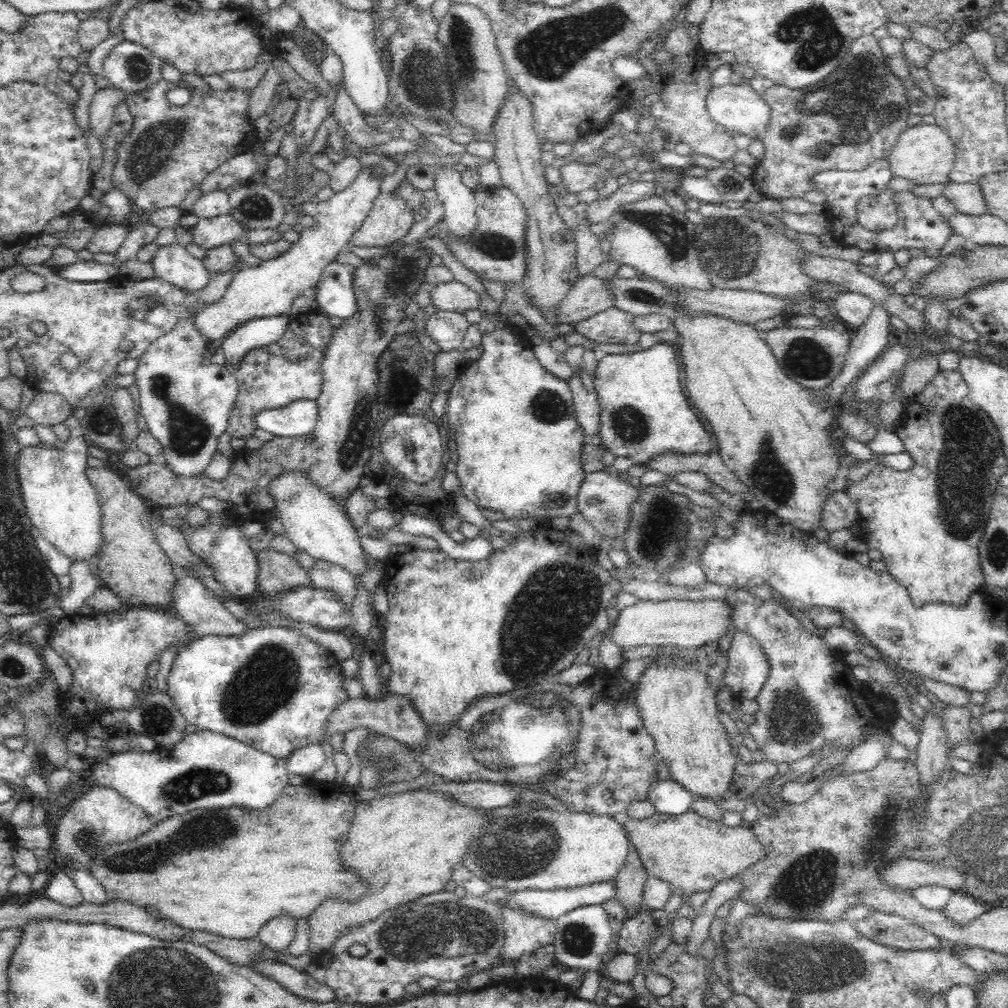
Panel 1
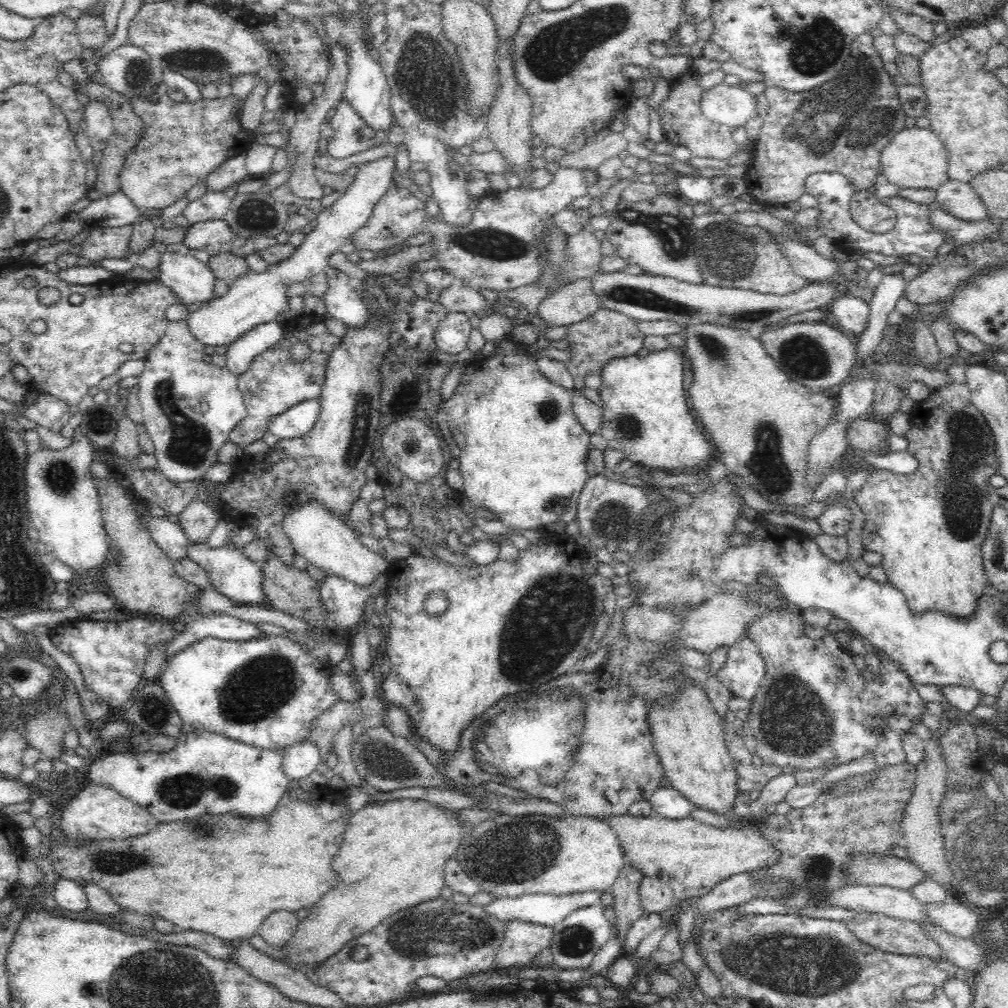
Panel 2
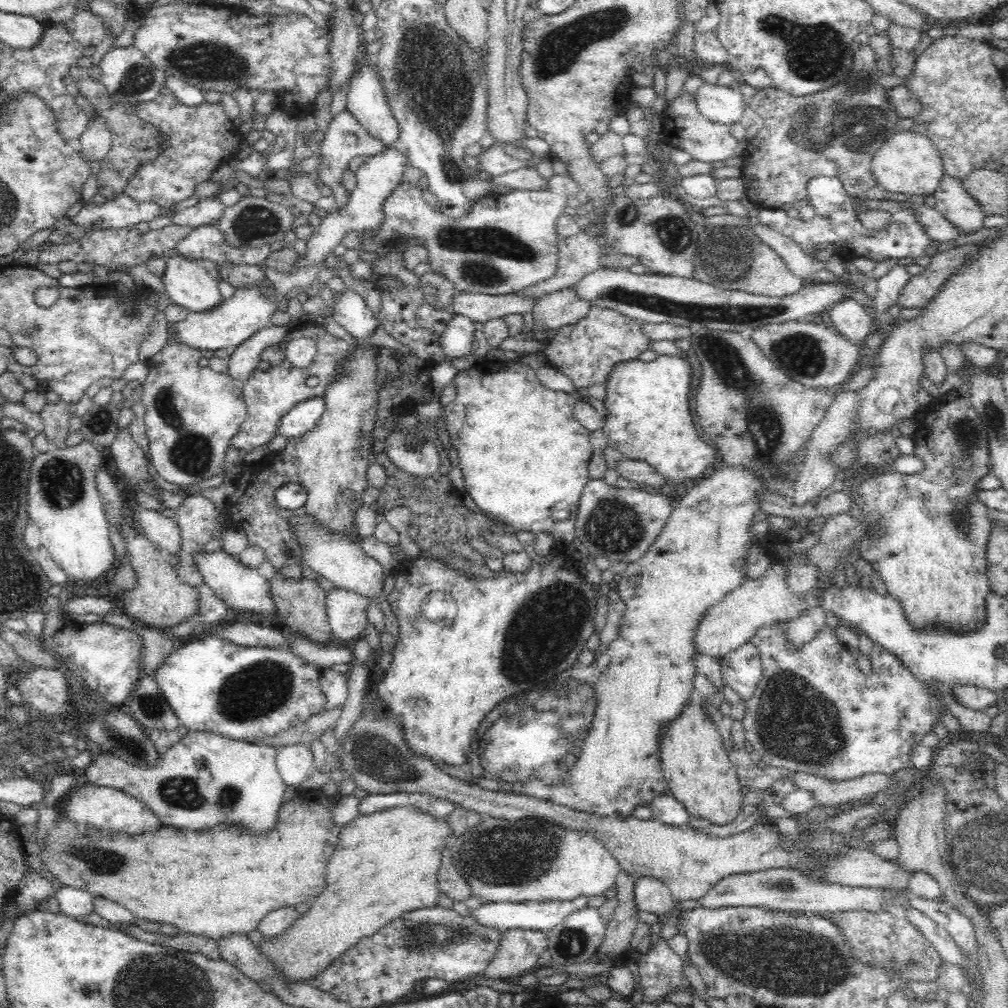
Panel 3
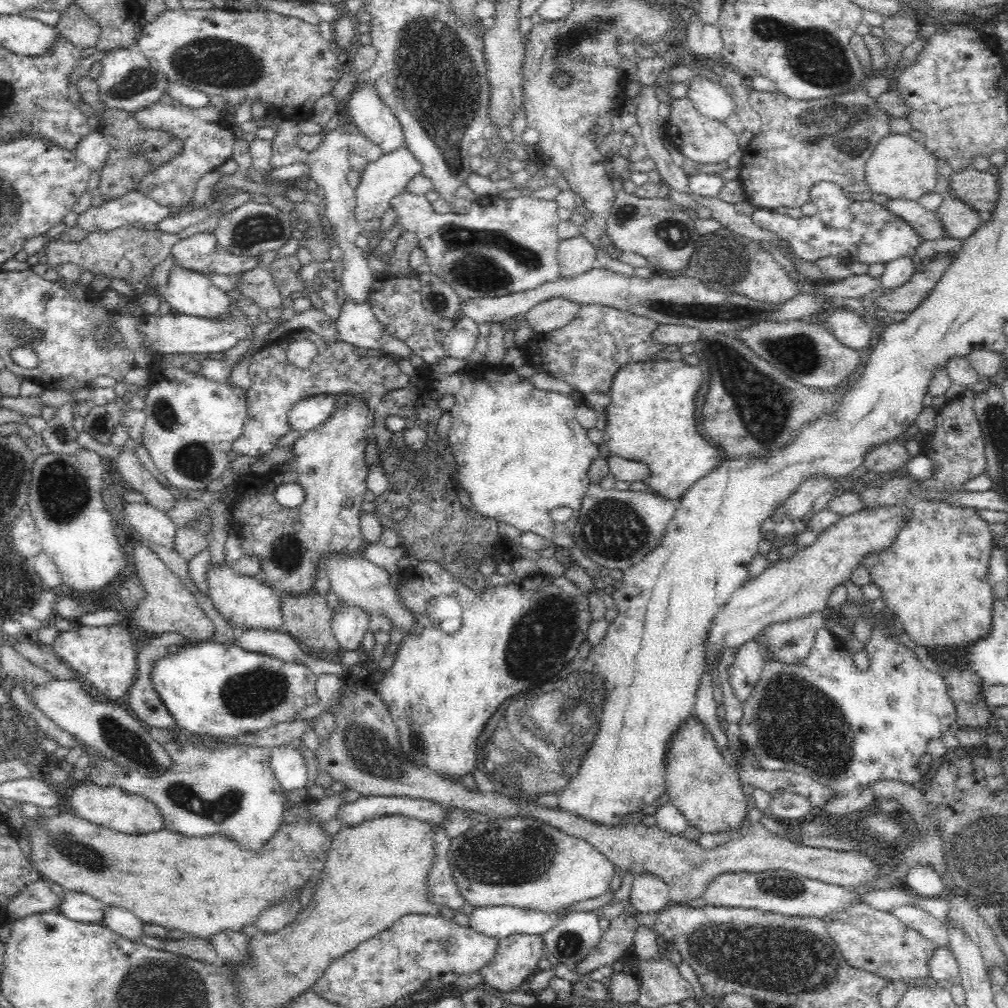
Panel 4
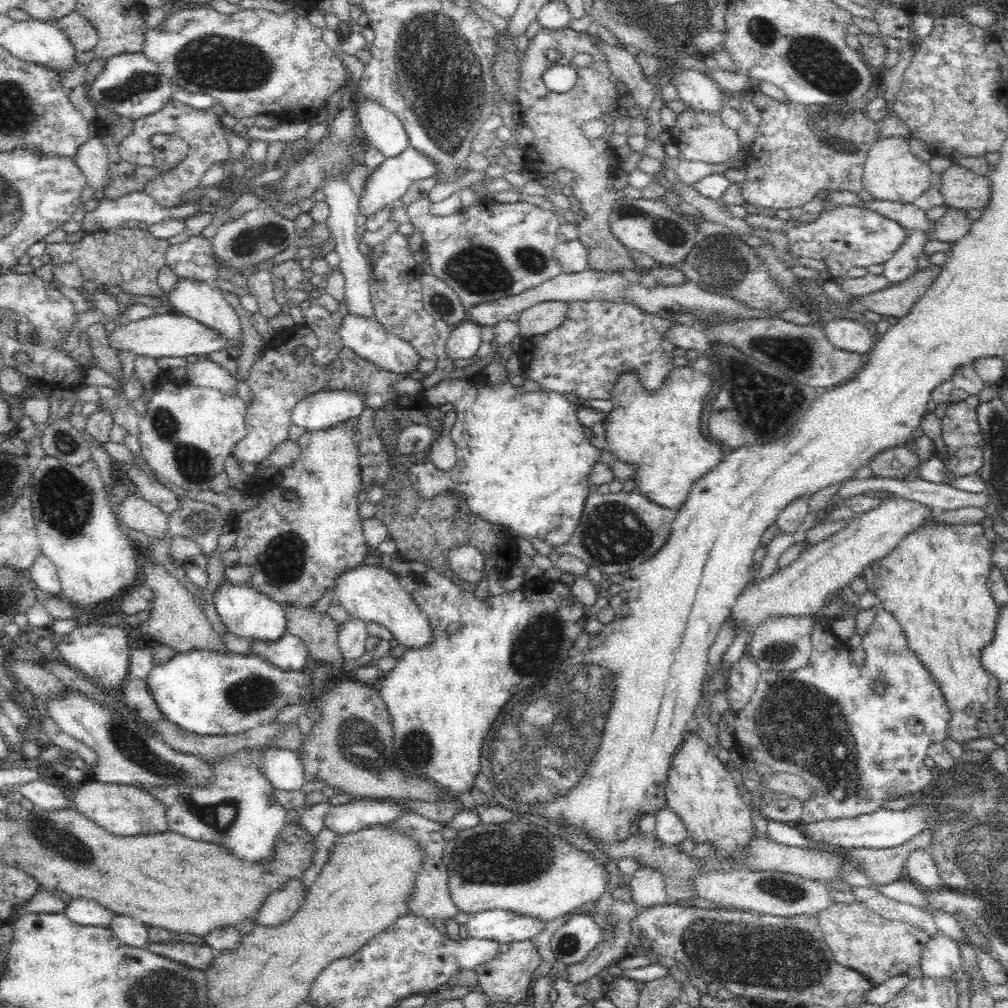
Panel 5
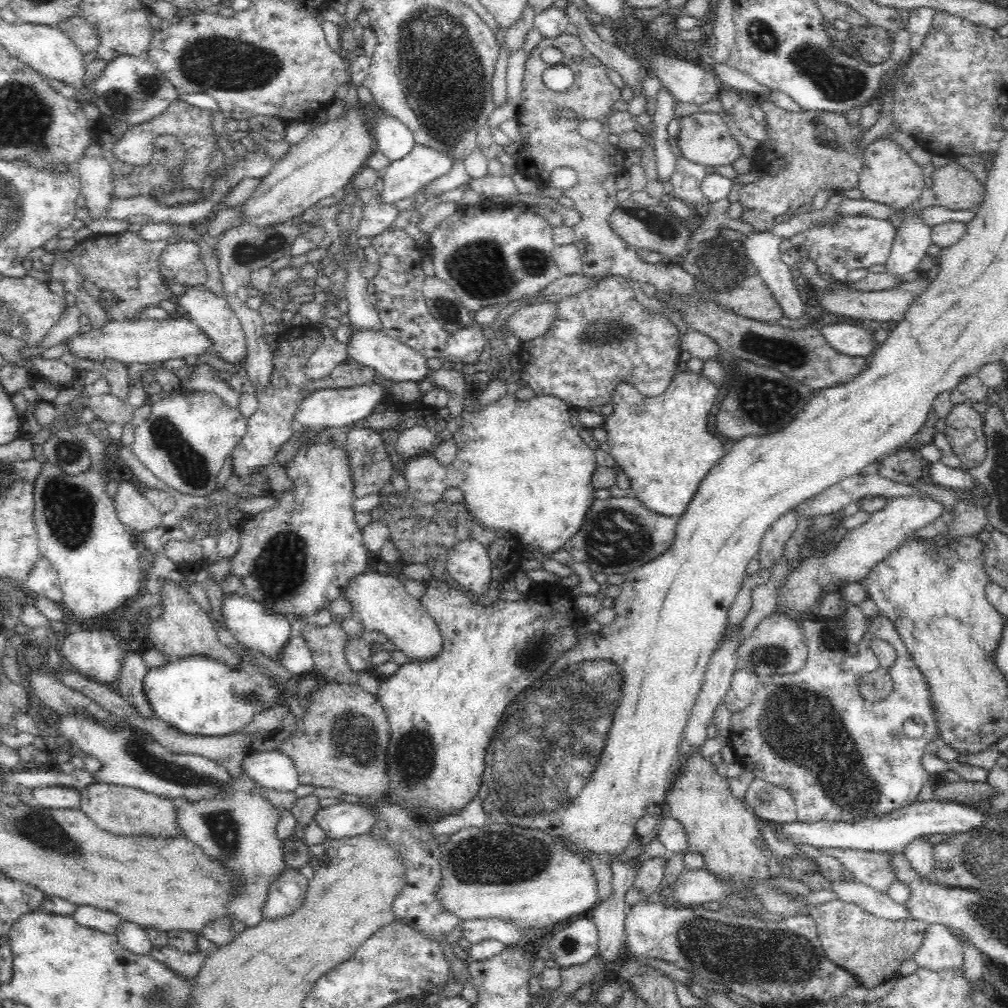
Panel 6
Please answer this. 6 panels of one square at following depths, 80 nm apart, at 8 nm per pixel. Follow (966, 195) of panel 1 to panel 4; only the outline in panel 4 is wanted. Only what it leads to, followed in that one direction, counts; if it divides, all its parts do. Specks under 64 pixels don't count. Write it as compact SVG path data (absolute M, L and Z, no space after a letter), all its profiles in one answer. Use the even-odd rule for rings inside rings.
M938 161L938 178L935 193L942 196L942 203L935 211L944 225L948 238L967 239L973 235L982 224L982 219L976 209L970 204L958 199L950 189L952 168L944 161Z

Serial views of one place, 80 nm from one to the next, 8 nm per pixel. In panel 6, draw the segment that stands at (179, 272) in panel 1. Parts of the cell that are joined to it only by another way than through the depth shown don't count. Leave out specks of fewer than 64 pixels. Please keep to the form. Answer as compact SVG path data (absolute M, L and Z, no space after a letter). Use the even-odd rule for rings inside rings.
M204 285L185 286L185 292L173 297L177 308L182 308L196 326L213 342L214 351L230 364L238 364L247 355L246 335L240 319L228 301L212 293Z

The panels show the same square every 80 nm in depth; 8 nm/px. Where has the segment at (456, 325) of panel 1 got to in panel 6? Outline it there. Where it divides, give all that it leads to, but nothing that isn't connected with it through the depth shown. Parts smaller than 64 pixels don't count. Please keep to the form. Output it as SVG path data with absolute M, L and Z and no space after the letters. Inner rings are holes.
M478 324L464 326L447 338L443 358L453 363L476 364L486 344L484 338L485 334Z

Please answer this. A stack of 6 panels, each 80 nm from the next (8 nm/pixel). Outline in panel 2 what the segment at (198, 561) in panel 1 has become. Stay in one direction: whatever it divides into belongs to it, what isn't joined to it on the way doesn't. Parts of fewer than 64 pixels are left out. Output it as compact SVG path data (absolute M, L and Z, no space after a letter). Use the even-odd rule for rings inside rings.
M149 514L145 525L154 542L170 559L181 561L188 557L189 540L178 524L172 523L166 518L156 518Z

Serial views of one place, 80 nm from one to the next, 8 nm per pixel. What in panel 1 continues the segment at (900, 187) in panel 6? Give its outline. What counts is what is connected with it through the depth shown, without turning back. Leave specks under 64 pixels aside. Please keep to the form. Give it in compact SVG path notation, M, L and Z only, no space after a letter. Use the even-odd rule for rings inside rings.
M921 122L902 132L897 146L887 157L893 177L914 180L917 185L947 183L956 162L956 145L950 133L936 123Z

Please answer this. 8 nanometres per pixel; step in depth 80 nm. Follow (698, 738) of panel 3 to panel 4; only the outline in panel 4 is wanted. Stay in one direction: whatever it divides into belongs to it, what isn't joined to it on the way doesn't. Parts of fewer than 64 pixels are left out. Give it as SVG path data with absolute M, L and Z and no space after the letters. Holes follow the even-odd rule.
M690 714L682 726L674 732L667 756L665 758L666 799L682 812L688 824L697 826L702 832L726 832L738 828L740 822L746 818L746 795L742 791L743 785L735 767L729 766L724 759L722 750L716 747L712 733Z

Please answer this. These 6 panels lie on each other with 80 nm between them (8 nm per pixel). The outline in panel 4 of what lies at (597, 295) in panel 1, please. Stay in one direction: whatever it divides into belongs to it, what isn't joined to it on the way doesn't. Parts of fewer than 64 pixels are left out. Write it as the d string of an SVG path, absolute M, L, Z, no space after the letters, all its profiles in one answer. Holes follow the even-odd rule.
M554 296L554 298L538 302L523 317L536 334L548 333L566 326L571 320L574 320L580 305L563 296Z

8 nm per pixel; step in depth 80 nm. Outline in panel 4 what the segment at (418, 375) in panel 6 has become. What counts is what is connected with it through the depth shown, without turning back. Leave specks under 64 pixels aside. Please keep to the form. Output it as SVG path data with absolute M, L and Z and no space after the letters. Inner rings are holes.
M351 298L340 304L340 314L335 320L338 336L348 344L358 348L378 348L385 356L409 358L411 350L406 342L392 337L384 330L371 306L366 302L356 302Z

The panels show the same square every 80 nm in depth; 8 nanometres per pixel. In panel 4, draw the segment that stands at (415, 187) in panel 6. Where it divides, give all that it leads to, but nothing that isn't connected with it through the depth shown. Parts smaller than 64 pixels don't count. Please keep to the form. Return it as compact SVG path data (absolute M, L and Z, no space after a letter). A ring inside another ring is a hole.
M401 146L390 153L382 154L380 159L369 162L360 176L359 186L355 189L356 207L354 208L355 220L362 226L372 220L382 220L386 211L390 208L389 203L394 196L401 194L409 181L422 173L422 164L414 158L413 153Z

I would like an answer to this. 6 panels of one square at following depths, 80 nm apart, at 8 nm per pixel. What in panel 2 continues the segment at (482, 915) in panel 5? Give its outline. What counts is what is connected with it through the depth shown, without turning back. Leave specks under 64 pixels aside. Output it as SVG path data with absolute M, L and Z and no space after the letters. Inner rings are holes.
M585 891L566 895L527 893L515 898L504 896L498 897L493 902L486 902L485 911L503 923L519 918L532 924L553 927L572 911L600 902L604 893L604 891Z

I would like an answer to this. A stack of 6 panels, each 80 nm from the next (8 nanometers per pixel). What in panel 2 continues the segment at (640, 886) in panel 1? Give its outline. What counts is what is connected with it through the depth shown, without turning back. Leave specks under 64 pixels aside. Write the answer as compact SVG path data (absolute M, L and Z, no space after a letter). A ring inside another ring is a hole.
M625 862L610 890L614 896L613 909L621 939L624 938L628 926L646 913L640 901L640 883L643 878L644 874L634 868L633 864Z

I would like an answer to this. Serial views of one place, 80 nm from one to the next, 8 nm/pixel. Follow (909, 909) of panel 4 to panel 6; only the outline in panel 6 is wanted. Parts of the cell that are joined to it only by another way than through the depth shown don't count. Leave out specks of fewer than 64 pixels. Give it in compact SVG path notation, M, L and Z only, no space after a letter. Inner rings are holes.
M834 881L831 890L838 894L841 902L857 904L876 916L890 920L916 919L906 905L894 903L886 893L880 893L867 884Z

